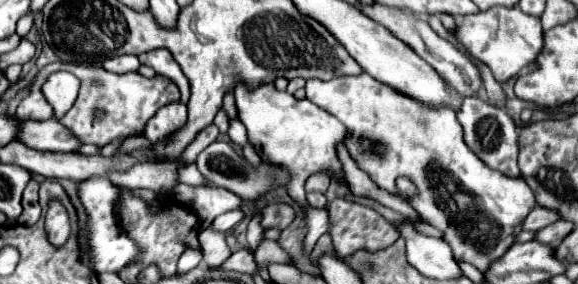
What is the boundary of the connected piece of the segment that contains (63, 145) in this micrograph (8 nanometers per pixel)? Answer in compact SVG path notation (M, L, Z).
M57 118L49 120L21 120L17 130L17 140L27 144L35 150L49 150L49 152L75 152L81 144L69 136L63 124Z

